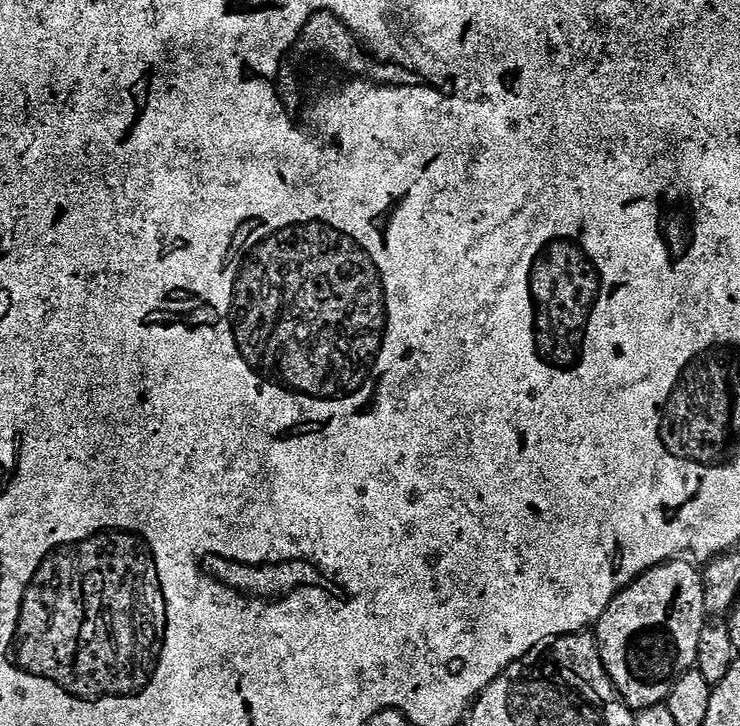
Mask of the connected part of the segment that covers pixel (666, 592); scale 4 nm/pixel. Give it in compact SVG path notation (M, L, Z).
M677 558L641 574L612 599L594 626L600 657L615 695L633 710L665 703L676 679L695 669L698 638L702 638L706 623L704 578L701 569L695 563L688 562L687 559Z

